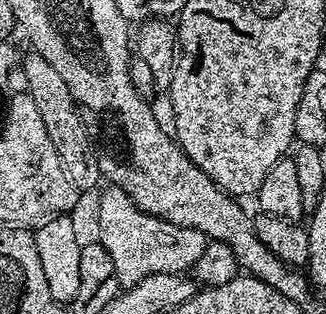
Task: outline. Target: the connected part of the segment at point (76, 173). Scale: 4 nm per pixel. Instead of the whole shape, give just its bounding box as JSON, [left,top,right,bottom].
[20,52,100,191]

